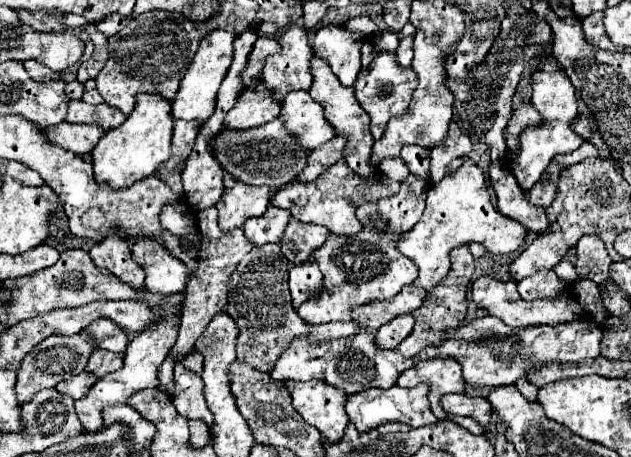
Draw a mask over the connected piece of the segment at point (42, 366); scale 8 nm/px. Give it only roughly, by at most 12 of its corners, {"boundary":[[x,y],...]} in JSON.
{"boundary":[[84,330],[42,340],[18,368],[18,402],[80,374],[98,344]]}

